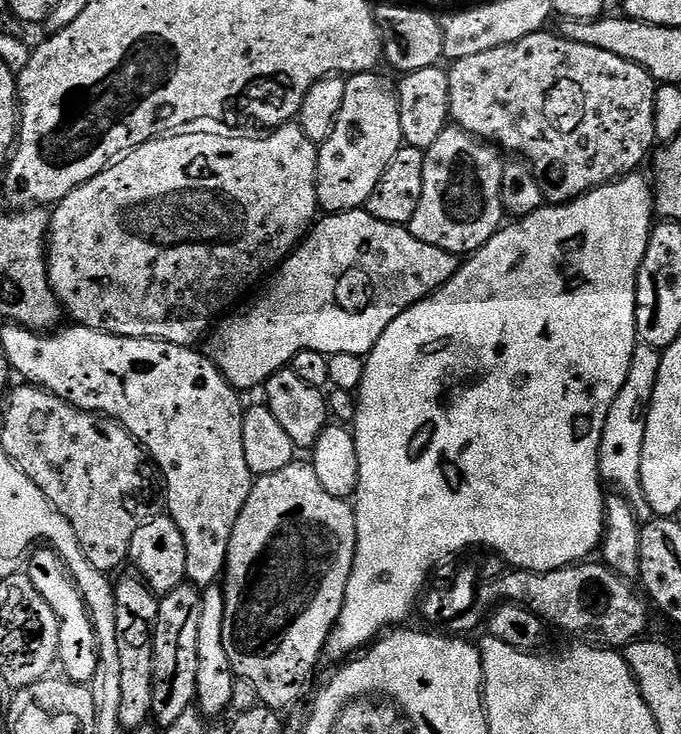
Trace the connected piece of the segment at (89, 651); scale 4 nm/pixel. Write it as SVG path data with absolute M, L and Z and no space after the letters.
M42 546L30 554L26 571L35 590L46 600L59 620L57 659L59 667L62 666L65 672L65 679L71 683L89 685L96 677L100 662L97 634L93 630L92 617L88 613L84 599L73 582L64 560L52 548Z

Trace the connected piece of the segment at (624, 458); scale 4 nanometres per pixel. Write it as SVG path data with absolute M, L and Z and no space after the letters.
M637 343L634 358L630 358L630 374L626 374L626 386L618 390L614 406L606 418L600 443L600 475L605 481L616 480L619 495L625 498L643 497L642 490L642 442L646 438L648 407L658 382L661 349L649 344Z

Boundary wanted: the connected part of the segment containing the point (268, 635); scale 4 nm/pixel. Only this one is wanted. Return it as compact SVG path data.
M303 459L293 460L290 466L278 470L278 474L266 474L253 483L250 494L246 498L246 506L238 514L238 522L234 522L234 534L230 534L228 557L224 563L222 587L226 598L226 612L222 622L222 646L226 646L226 658L230 658L230 666L237 677L240 676L256 691L261 705L273 710L288 708L300 700L316 663L324 656L324 647L328 645L328 636L333 626L342 614L342 602L346 598L346 582L350 582L350 570L354 566L356 557L356 514L353 505L348 500L334 498L318 482L318 474L314 474L311 463L302 462Z

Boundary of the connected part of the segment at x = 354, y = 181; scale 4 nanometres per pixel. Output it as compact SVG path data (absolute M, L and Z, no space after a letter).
M379 71L358 72L346 79L346 98L342 98L342 110L338 110L338 118L330 138L319 145L316 158L316 198L319 207L325 213L354 212L367 205L370 194L374 194L374 186L382 182L382 174L386 174L386 166L394 162L394 154L405 147L402 134L402 122L398 118L398 84L395 79L387 80L379 76Z

